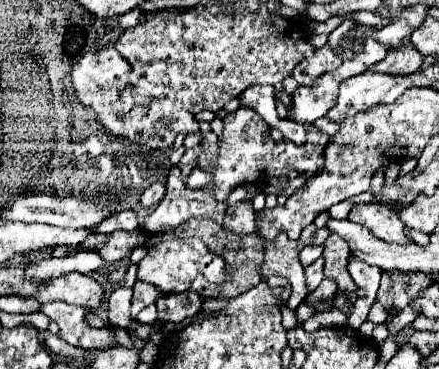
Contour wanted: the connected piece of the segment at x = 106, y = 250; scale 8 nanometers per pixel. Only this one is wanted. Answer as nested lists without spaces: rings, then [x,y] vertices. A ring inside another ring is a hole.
[[[135,230],[135,232],[113,232],[111,240],[107,244],[97,246],[97,252],[101,252],[101,256],[105,260],[109,260],[109,262],[123,260],[143,240],[145,240],[145,232],[143,230]]]

